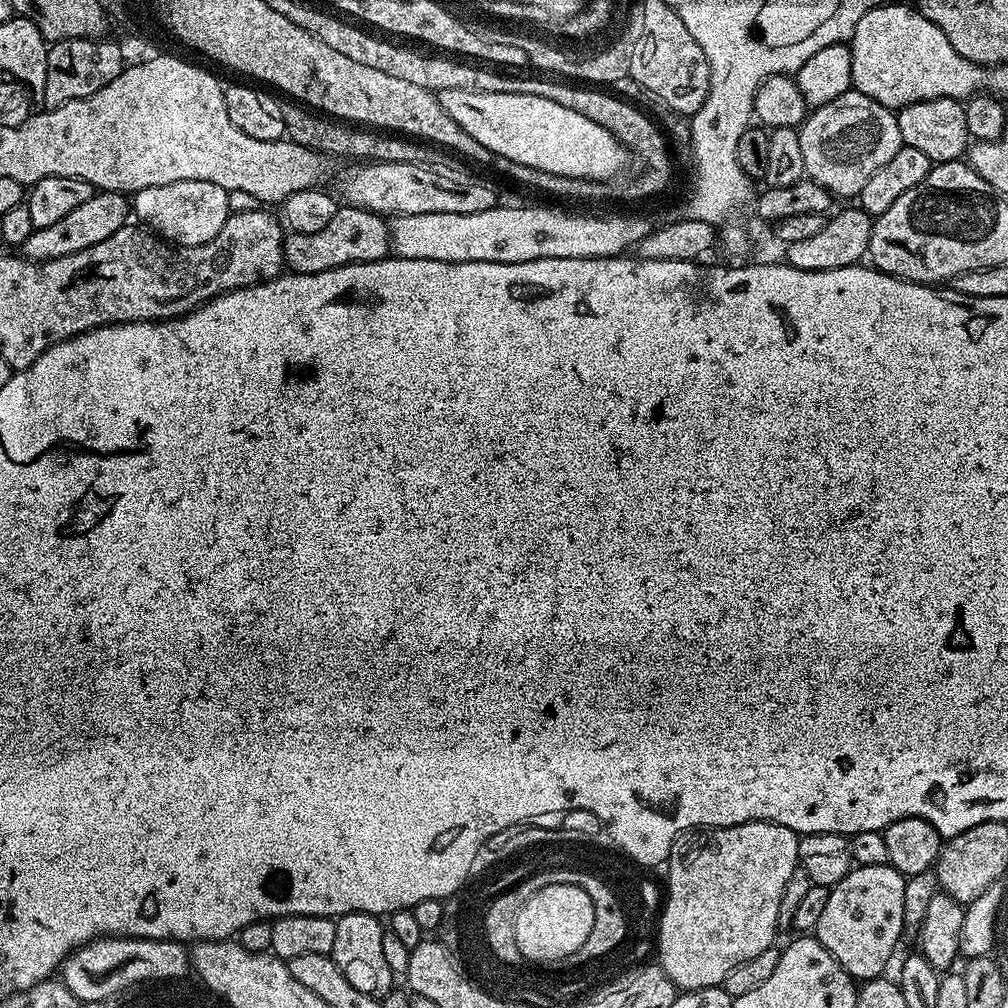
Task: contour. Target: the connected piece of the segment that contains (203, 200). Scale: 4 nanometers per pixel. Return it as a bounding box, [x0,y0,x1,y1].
[134,179,229,248]

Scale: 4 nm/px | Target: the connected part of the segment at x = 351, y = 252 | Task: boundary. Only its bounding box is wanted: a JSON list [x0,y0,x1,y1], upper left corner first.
[284,206,390,274]

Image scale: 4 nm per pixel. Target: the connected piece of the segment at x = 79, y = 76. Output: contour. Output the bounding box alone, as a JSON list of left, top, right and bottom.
[42,39,126,109]

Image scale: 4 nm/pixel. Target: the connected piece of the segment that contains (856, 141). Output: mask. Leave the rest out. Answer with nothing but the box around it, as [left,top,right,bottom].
[798,90,901,197]

